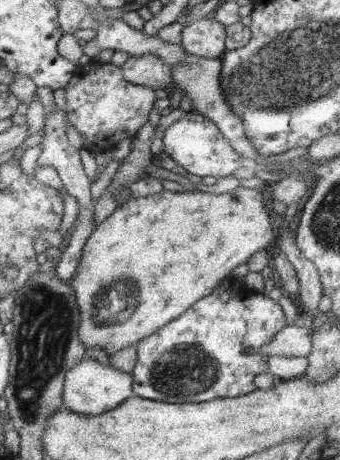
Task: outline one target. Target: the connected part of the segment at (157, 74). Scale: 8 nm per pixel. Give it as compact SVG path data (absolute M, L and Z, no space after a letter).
M158 55L130 56L121 67L126 81L134 85L170 90L173 83L172 72Z

